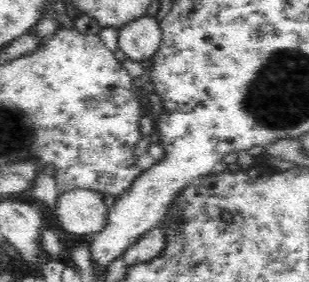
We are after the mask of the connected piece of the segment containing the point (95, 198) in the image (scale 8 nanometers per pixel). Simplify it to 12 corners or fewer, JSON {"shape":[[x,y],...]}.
{"shape":[[88,188],[59,194],[51,211],[67,232],[101,232],[109,208]]}

